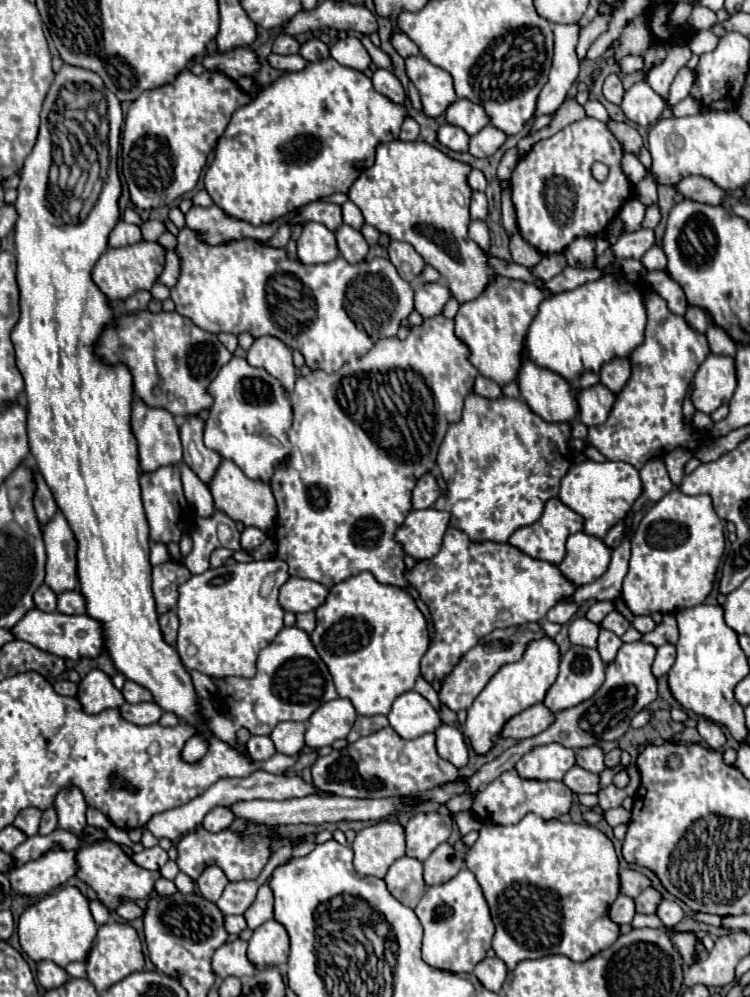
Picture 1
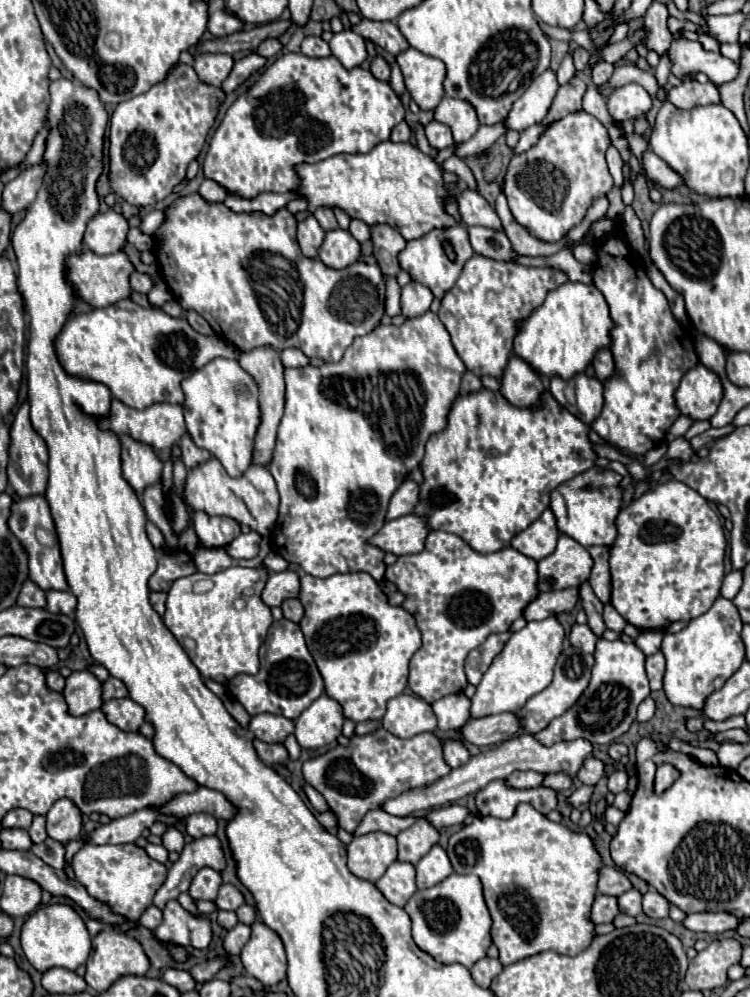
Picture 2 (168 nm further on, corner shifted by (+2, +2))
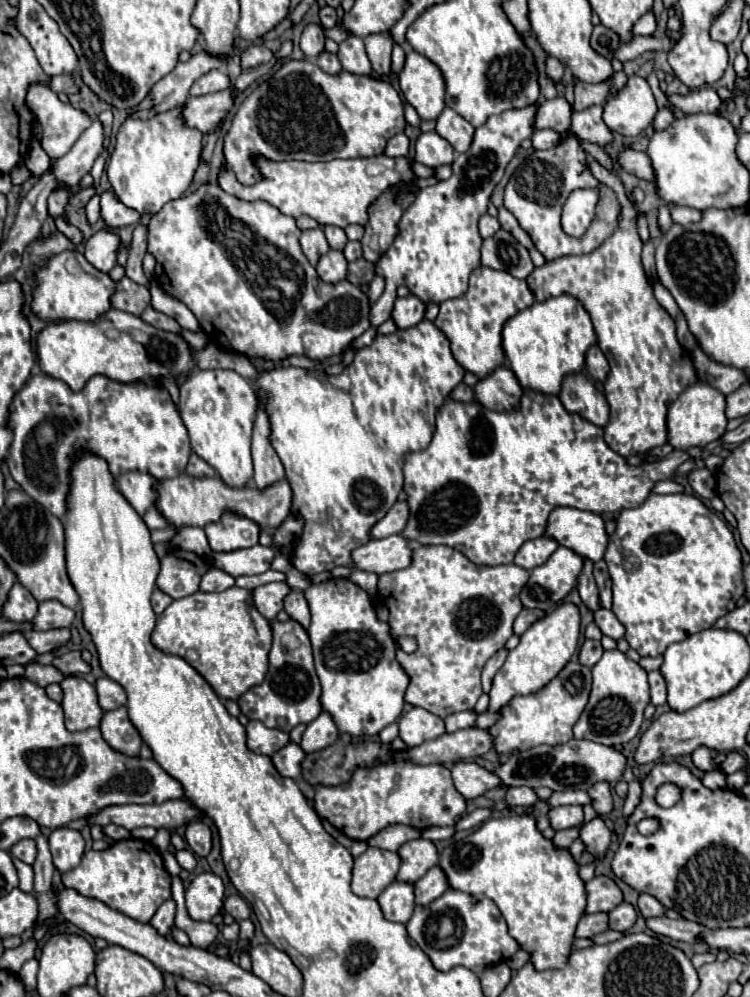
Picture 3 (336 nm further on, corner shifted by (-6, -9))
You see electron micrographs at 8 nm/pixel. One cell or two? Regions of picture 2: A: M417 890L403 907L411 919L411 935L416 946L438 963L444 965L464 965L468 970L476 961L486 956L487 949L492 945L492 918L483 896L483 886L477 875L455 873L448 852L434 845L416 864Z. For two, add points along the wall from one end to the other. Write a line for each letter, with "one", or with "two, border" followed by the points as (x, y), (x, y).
A: two, border (454, 873), (452, 872), (437, 884), (417, 890)

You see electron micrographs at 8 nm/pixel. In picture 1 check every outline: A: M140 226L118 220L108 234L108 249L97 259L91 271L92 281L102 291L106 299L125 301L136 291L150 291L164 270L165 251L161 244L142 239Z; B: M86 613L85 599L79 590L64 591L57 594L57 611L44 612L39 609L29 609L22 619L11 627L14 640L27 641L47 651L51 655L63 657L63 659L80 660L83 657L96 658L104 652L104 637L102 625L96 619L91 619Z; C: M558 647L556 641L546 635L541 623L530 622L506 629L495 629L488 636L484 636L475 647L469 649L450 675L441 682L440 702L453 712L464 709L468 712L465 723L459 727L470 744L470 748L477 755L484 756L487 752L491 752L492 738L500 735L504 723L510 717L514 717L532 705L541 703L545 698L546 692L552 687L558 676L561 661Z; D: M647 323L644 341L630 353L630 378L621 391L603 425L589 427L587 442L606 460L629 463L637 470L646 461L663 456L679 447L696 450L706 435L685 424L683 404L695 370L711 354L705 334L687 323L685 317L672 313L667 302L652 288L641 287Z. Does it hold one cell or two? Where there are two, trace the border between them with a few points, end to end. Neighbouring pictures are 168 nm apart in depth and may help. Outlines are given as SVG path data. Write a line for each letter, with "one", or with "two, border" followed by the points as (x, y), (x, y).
A: two, border (142, 240), (125, 246), (108, 248)
B: two, border (57, 610), (66, 614), (84, 614)
C: two, border (545, 635), (531, 640), (525, 646), (518, 660), (504, 664), (487, 681), (467, 709)
D: one

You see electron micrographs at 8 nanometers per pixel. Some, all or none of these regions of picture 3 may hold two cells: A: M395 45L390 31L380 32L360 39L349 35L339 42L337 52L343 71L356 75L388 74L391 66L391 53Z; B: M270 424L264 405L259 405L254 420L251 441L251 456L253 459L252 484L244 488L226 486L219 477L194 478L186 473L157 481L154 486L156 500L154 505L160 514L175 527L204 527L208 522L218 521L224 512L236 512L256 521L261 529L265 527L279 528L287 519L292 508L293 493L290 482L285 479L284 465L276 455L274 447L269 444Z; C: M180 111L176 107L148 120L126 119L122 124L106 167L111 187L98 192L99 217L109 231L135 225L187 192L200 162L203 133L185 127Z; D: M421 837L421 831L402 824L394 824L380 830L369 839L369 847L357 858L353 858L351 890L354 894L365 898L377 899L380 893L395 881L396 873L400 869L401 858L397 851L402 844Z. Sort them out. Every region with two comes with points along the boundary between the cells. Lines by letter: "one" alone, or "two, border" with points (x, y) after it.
A: two, border (363, 39), (365, 52), (373, 70)
B: two, border (284, 479), (280, 479), (262, 490), (253, 485)
C: two, border (111, 186), (119, 199), (124, 204), (135, 209), (142, 217)
D: two, border (369, 847), (380, 847), (396, 852)

